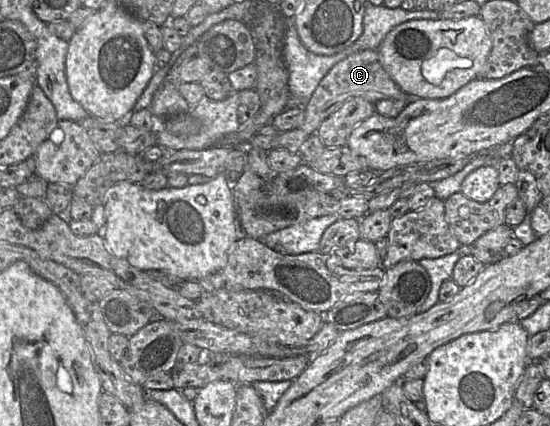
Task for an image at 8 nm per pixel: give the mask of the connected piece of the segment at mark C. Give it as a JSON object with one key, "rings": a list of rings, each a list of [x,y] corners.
{"rings":[[[366,49],[355,52],[335,64],[323,77],[304,106],[304,121],[299,129],[308,135],[316,133],[318,126],[343,103],[352,98],[363,98],[375,104],[379,100],[395,99],[409,101],[409,97],[384,70],[377,50]]]}

